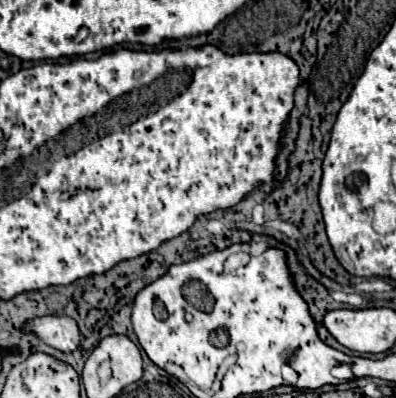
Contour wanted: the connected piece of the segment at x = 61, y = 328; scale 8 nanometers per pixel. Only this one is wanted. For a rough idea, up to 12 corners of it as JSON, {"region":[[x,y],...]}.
{"region":[[38,316],[22,332],[38,336],[62,352],[80,344],[70,316]]}

